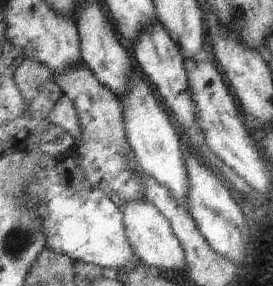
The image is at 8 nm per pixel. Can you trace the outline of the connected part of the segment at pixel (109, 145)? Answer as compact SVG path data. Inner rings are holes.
M84 64L54 73L53 80L62 89L63 94L70 98L76 109L83 130L83 139L77 146L76 155L79 156L79 167L83 170L87 182L107 194L118 208L134 199L145 200L139 177L127 165L125 158L132 150L125 137L123 108L119 98Z

